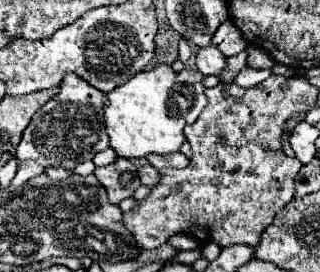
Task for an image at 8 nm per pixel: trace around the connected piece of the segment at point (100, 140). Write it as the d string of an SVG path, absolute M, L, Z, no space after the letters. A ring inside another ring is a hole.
M68 73L60 83L58 97L52 97L42 109L36 111L26 127L22 141L16 149L18 161L36 161L44 169L76 165L92 159L96 153L108 149L108 133L104 133L104 103L106 95L88 85L88 81Z

